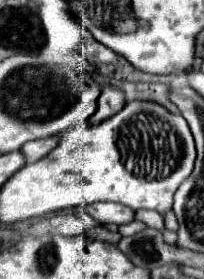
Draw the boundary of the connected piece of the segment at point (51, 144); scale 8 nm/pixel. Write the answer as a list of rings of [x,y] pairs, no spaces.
[[[60,135],[56,137],[46,137],[46,139],[40,139],[40,141],[28,141],[20,151],[26,155],[26,163],[34,163],[42,157],[46,157],[60,141]]]

